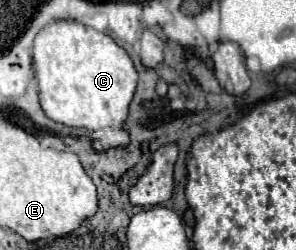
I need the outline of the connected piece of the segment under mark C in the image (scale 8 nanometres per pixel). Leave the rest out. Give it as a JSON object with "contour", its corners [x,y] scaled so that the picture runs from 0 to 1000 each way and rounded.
{"contour":[[[243,76],[182,84],[162,108],[149,108],[115,156],[115,268],[128,300],[135,420],[169,476],[236,508],[304,516],[304,548],[318,556],[318,596],[331,604],[351,604],[365,588],[432,580],[432,532],[412,516],[412,492],[432,460],[432,420],[459,356],[466,292],[426,196],[405,188],[372,140],[324,124],[318,108],[291,108],[270,84]]]}

